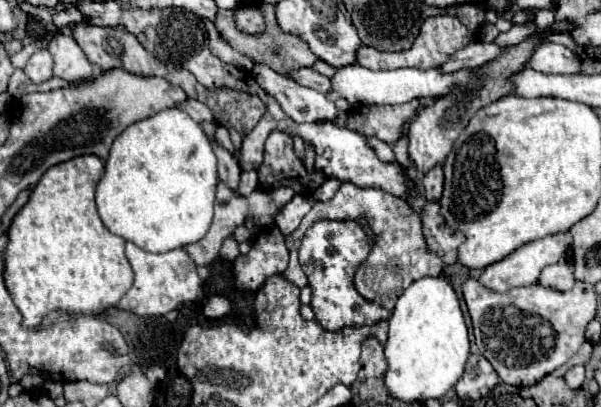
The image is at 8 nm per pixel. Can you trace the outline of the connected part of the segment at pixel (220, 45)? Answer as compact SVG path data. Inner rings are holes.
M203 19L205 28L207 29L209 37L209 48L211 52L219 57L225 63L231 64L239 69L251 71L254 63L246 56L241 55L235 51L226 41L224 41L215 28L214 23Z

